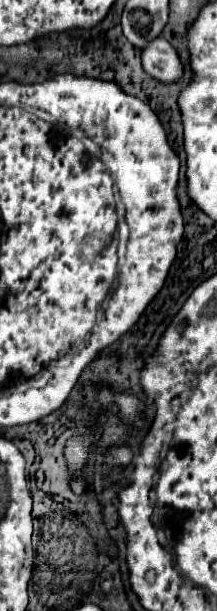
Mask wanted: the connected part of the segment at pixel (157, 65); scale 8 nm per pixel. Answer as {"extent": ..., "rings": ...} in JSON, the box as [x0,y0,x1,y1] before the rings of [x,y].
{"extent":[141,36,185,84],"rings":[[[161,36],[157,40],[151,40],[143,48],[141,60],[143,60],[143,70],[151,78],[155,78],[163,84],[177,82],[185,74],[185,68],[183,68],[183,62],[181,62],[177,50]]]}

